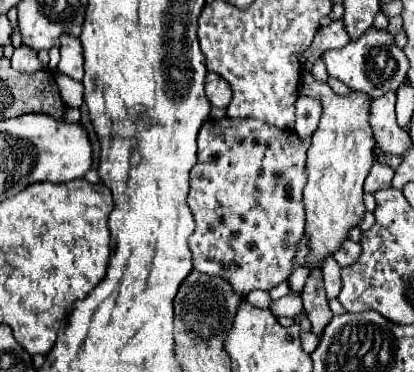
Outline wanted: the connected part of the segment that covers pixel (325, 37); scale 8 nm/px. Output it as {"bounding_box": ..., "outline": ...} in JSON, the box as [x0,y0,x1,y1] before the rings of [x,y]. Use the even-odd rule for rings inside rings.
{"bounding_box":[303,19,351,69],"outline":[[[339,19],[339,21],[331,21],[327,27],[321,27],[315,35],[315,41],[311,43],[311,49],[307,49],[307,53],[303,55],[303,65],[305,69],[311,69],[311,65],[319,59],[319,55],[323,51],[329,51],[329,49],[339,49],[343,45],[347,45],[351,39],[349,39],[349,33],[345,29],[345,23]]]}

